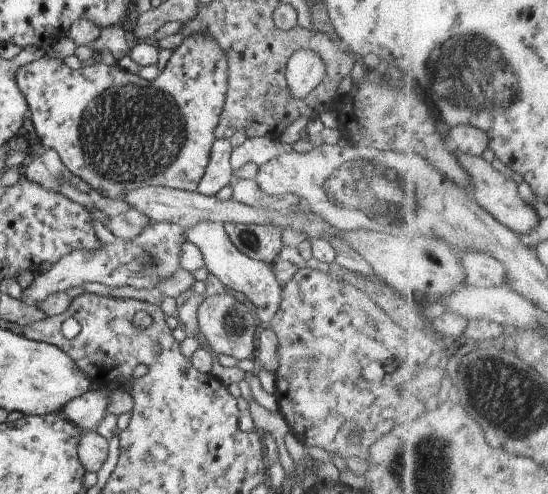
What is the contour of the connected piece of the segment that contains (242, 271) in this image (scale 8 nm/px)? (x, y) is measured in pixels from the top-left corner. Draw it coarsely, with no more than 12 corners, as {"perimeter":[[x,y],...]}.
{"perimeter":[[222,223],[185,230],[203,267],[272,319],[281,286],[270,264],[232,247]]}

